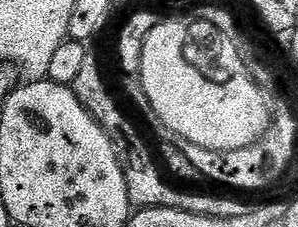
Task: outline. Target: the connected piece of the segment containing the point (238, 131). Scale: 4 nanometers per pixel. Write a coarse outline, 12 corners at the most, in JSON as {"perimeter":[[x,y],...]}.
{"perimeter":[[164,20],[141,53],[141,90],[178,139],[242,149],[270,125],[248,78],[209,86]]}

